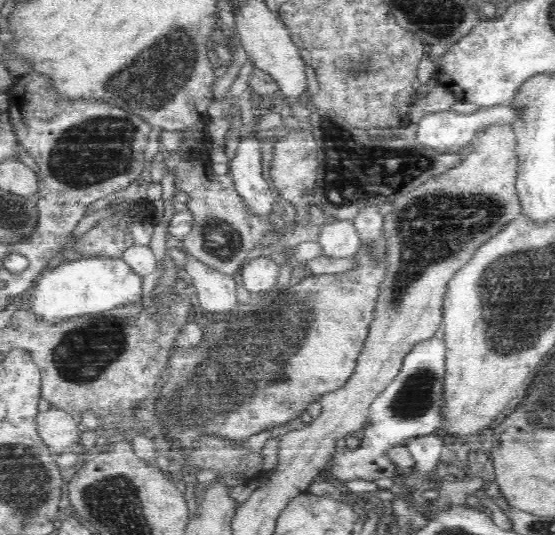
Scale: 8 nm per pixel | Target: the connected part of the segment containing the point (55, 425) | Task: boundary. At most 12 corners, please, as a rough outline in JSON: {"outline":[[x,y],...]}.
{"outline":[[56,407],[38,412],[36,428],[55,457],[82,430]]}

